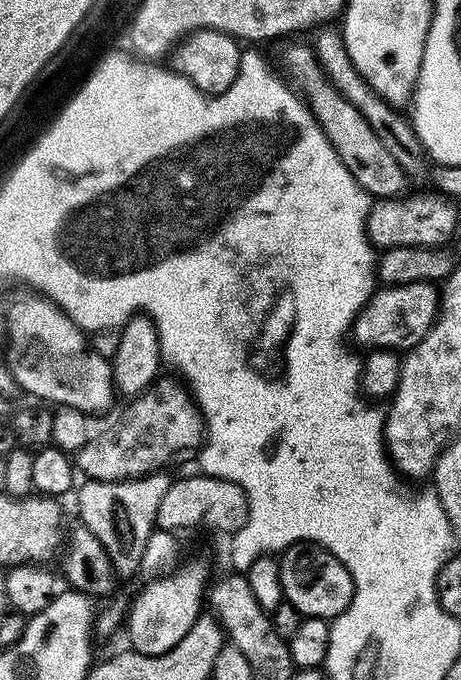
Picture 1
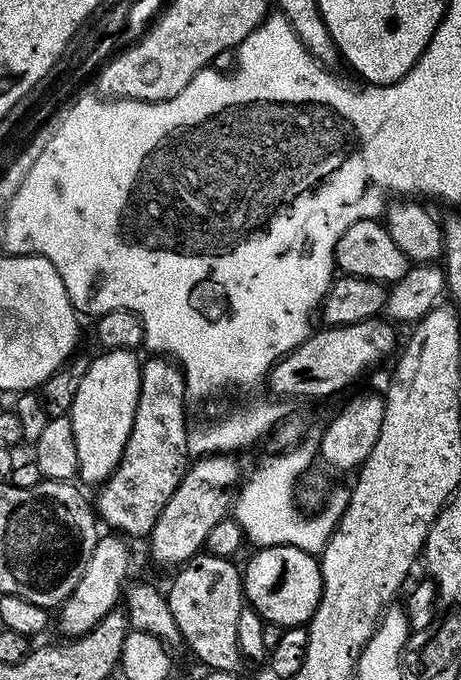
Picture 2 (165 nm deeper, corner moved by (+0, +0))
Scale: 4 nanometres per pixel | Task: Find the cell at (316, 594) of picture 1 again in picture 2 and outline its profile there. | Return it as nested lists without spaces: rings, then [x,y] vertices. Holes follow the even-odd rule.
[[[289,544],[270,546],[253,553],[248,565],[242,568],[245,601],[269,624],[281,624],[284,629],[307,625],[322,598],[319,559],[313,553]]]

